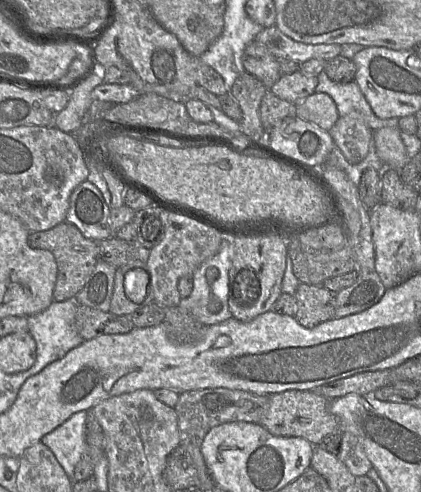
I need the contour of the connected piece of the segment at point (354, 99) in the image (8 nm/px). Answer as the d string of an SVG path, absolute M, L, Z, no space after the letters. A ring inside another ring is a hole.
M322 70L318 75L315 91L327 93L334 100L340 117L358 111L373 131L383 127L398 127L399 118L382 119L375 115L355 80L344 84L337 83L328 77L325 70Z

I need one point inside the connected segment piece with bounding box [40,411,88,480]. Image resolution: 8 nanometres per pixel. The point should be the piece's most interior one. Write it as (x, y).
(67, 442)

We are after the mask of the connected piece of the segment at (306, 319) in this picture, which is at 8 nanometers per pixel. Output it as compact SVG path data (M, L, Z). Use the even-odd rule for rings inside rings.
M300 283L294 297L297 302L295 319L305 328L334 318L335 293L324 286Z

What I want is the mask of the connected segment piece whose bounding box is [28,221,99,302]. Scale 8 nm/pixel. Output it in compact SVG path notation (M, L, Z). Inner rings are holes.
M64 221L46 231L30 232L28 243L34 249L48 250L54 255L57 264L57 277L53 289L53 302L74 300L98 261L99 242L85 238L75 225Z

